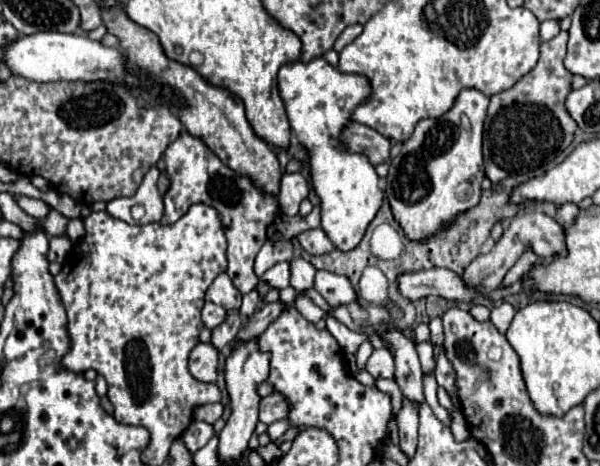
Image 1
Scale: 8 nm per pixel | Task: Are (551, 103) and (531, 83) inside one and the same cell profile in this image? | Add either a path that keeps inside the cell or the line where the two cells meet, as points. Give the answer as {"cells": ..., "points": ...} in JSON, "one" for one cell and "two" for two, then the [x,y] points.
{"cells":"one","points":[[545,91]]}

